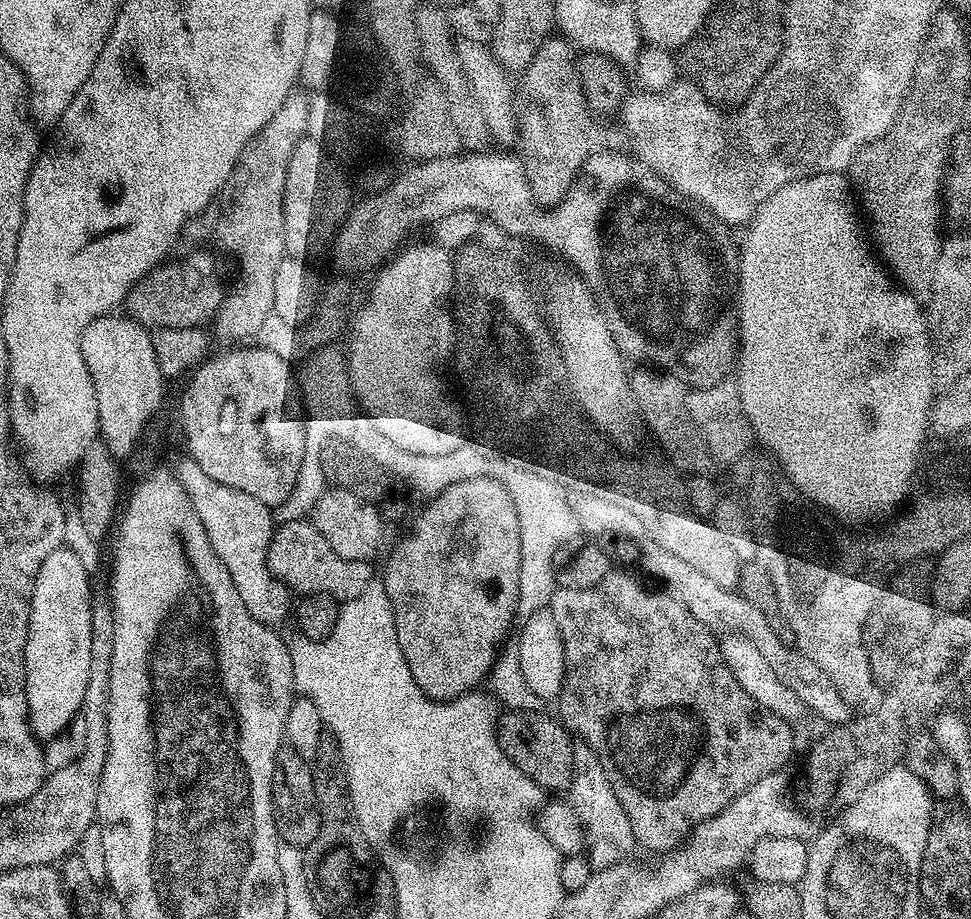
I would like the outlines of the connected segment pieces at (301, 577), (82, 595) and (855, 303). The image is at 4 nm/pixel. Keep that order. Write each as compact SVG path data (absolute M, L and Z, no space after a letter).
M307 519L286 522L273 531L272 541L268 547L268 565L277 580L283 580L293 593L300 596L309 596L315 592L328 592L333 598L343 602L358 598L358 594L362 594L362 590L366 590L374 582L371 568L373 565L369 561L338 558L338 554L334 554L334 550L330 550L330 542L326 542L326 538L322 538L316 525Z
M67 546L54 550L36 575L30 606L28 623L28 641L24 651L26 666L26 698L28 699L28 722L37 740L47 742L55 740L71 725L83 709L86 698L86 682L90 678L90 650L94 647L92 640L92 598L94 589L88 585L90 574L82 566L82 558L74 554Z
M839 172L803 176L801 180L782 186L782 190L774 190L774 194L770 194L770 198L758 206L746 225L748 233L744 236L744 244L742 240L738 248L738 387L740 404L744 407L744 414L755 439L757 436L773 452L769 453L778 461L794 487L821 509L829 513L837 512L832 513L837 517L872 520L875 516L884 516L894 511L896 500L902 499L908 488L908 479L915 472L917 475L921 463L920 447L924 444L924 435L930 432L930 413L934 403L934 357L932 339L928 337L928 318L921 301L915 300L910 293L894 283L893 277L874 255L873 249L872 252L868 249L869 241L866 236L864 241L860 224L862 228L849 177Z

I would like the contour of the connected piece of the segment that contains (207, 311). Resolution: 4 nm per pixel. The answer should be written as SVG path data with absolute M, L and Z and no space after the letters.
M192 250L181 260L169 259L151 268L128 292L122 308L128 319L137 320L149 330L158 328L198 328L207 325L216 316L220 304L226 295L226 284L220 281L220 272L216 269L216 260L208 250Z

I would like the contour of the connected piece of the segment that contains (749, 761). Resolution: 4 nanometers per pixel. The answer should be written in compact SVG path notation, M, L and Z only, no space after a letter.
M613 570L608 573L598 586L589 588L557 587L556 593L547 601L547 611L551 612L554 622L558 622L558 634L562 634L564 647L564 681L558 697L560 704L559 719L569 733L583 738L594 749L600 761L608 769L608 777L612 783L614 794L618 794L618 802L622 802L622 810L626 810L626 818L630 818L630 826L634 830L634 838L642 849L649 848L655 854L668 854L680 847L687 837L704 820L710 819L737 798L748 787L760 778L766 778L771 772L781 771L783 765L792 756L793 725L776 716L773 712L762 711L759 704L742 686L738 686L738 678L726 666L724 652L720 648L717 637L680 600L671 592L659 590L655 592L644 584L639 584L628 572Z

